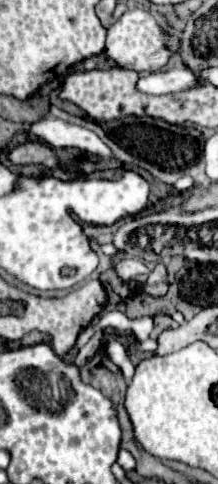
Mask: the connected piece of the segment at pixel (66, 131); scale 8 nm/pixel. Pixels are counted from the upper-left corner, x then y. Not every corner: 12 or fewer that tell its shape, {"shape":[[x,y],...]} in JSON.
{"shape":[[45,116],[29,124],[51,148],[79,148],[109,158],[109,148],[87,128]]}

